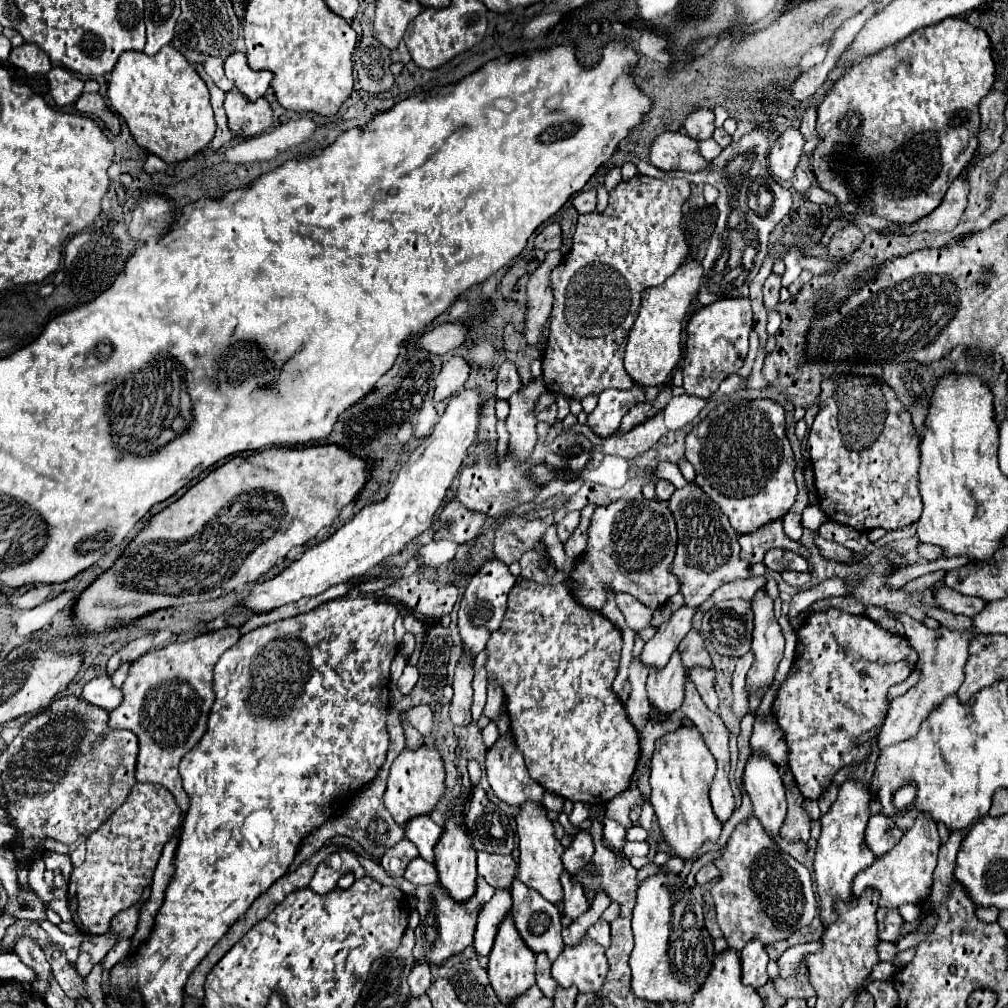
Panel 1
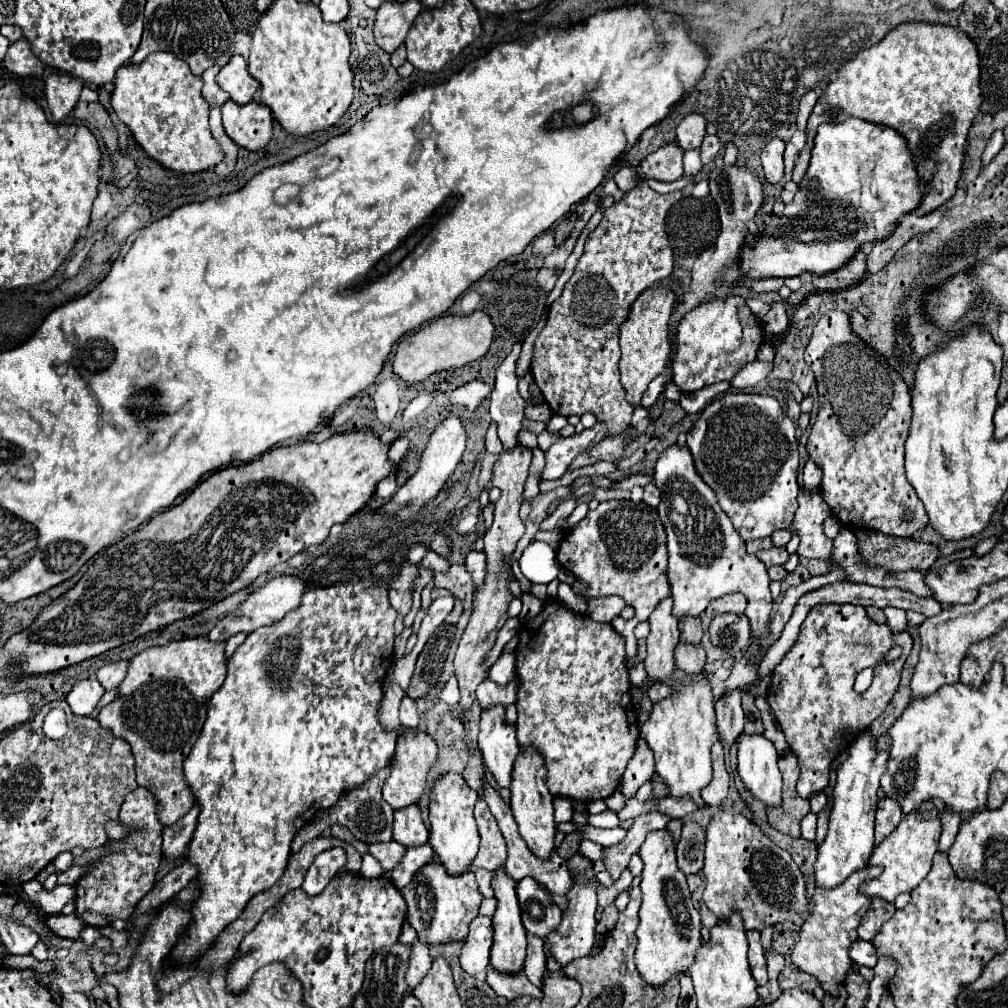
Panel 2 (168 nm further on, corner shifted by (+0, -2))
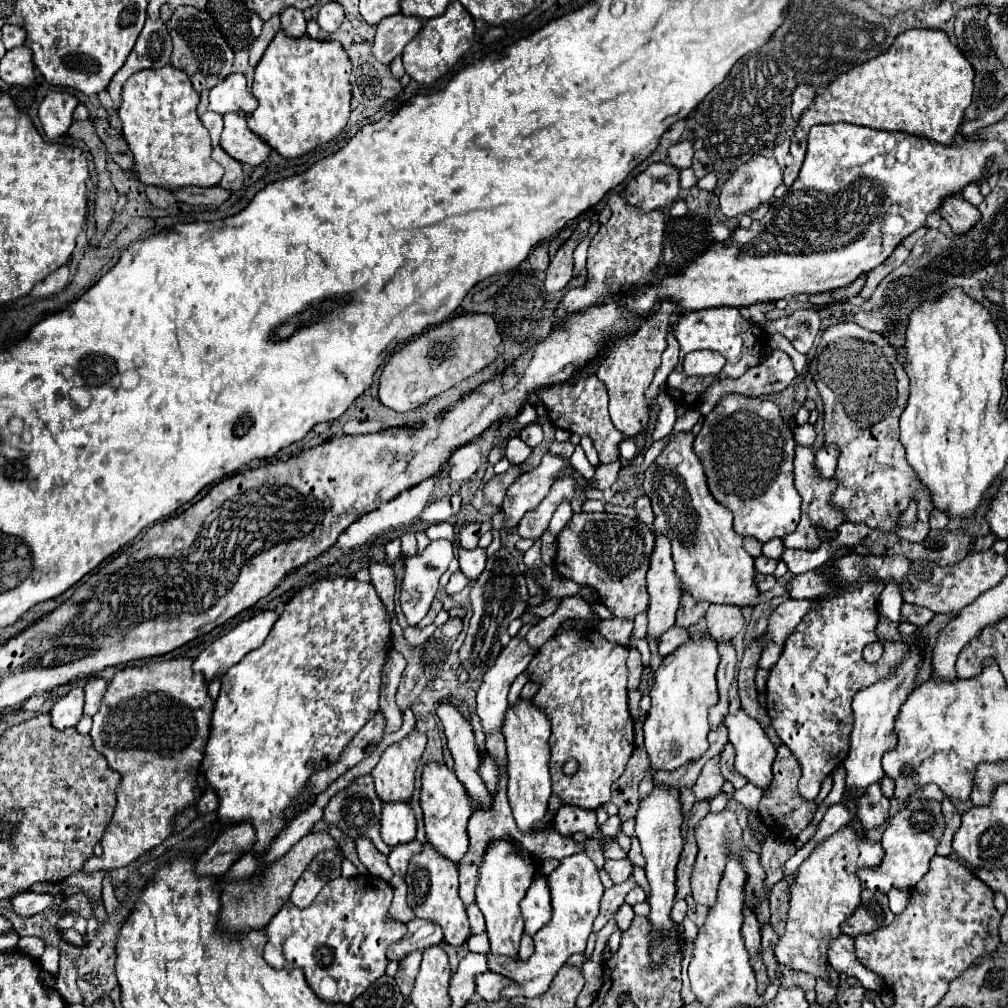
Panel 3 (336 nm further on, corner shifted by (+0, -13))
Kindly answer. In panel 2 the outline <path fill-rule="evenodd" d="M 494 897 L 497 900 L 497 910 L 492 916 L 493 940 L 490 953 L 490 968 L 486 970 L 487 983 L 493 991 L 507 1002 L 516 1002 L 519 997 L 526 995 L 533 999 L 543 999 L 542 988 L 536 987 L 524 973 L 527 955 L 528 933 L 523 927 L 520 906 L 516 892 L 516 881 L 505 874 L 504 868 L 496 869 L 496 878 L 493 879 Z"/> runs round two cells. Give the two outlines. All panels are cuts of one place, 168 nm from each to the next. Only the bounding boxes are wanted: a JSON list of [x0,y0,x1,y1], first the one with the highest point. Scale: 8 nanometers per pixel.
[[490,868,528,975],[486,968,543,1002]]

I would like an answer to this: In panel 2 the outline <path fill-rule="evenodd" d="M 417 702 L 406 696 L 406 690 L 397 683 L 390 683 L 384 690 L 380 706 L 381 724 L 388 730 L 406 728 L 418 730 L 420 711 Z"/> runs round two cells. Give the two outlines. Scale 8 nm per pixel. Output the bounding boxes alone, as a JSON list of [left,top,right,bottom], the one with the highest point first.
[[380,683,406,731],[399,696,420,730]]

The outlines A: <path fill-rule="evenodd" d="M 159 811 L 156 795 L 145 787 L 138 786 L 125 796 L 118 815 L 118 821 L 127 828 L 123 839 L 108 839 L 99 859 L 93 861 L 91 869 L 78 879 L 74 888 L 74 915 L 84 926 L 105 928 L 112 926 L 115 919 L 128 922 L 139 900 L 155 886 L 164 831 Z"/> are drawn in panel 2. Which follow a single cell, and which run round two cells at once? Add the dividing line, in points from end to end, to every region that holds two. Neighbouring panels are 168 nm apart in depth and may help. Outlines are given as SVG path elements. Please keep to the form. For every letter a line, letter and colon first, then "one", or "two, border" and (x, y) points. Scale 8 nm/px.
A: one

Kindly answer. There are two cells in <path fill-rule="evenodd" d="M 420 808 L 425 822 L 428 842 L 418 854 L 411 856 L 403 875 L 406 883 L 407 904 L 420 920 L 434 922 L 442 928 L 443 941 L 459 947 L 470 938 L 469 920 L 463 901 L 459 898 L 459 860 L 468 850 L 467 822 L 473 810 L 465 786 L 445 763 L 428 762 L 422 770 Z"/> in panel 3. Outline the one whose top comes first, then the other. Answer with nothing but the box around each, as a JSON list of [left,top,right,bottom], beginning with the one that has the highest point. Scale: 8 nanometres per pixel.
[[419,762,473,863],[403,843,470,947]]

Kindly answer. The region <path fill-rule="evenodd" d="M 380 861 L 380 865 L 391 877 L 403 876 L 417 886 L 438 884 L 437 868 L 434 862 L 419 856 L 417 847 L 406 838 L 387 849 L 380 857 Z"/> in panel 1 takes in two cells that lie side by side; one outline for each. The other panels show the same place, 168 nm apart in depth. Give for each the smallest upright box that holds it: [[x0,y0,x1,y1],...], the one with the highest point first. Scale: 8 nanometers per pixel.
[[380,838,419,877],[403,856,438,885]]

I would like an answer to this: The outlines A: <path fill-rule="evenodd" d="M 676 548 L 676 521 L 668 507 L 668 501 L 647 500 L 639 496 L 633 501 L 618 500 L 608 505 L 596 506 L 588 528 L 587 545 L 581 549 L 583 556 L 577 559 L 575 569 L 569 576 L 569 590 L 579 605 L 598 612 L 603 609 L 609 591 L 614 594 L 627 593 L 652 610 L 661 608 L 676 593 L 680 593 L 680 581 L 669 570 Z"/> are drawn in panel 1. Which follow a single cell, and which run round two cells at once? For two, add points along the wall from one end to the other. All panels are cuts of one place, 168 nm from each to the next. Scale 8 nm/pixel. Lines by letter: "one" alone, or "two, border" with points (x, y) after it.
A: one

